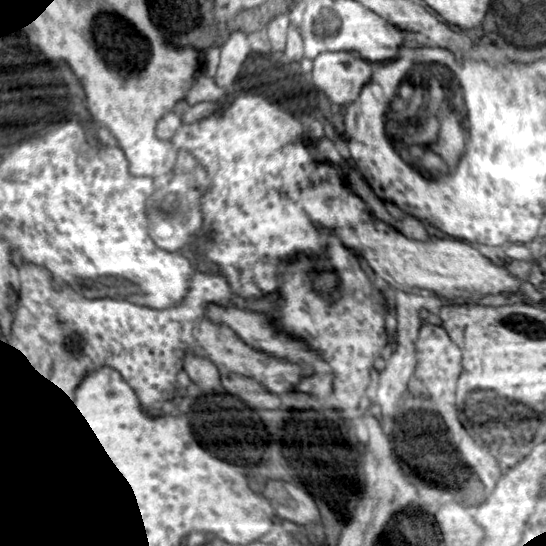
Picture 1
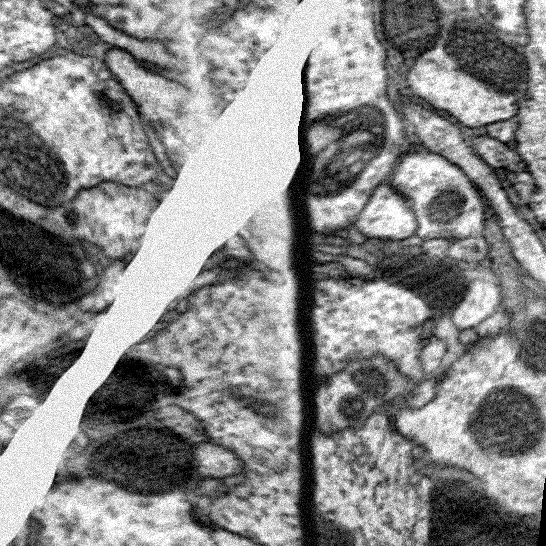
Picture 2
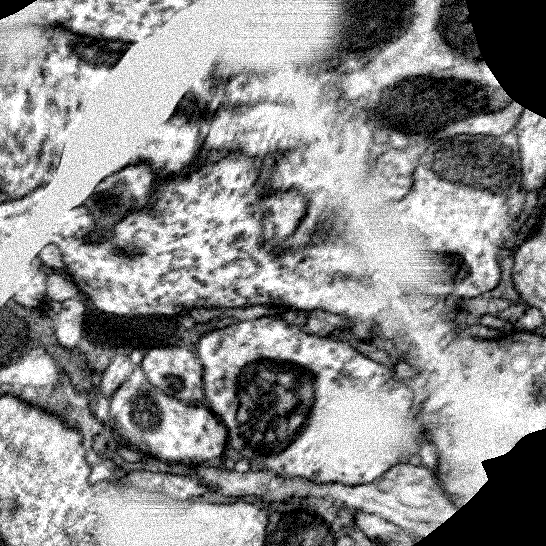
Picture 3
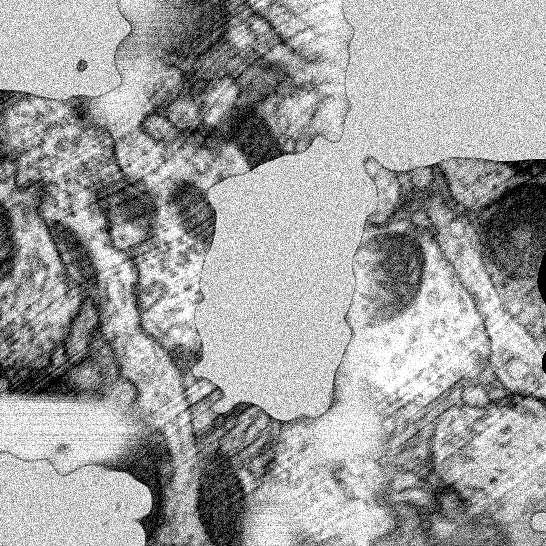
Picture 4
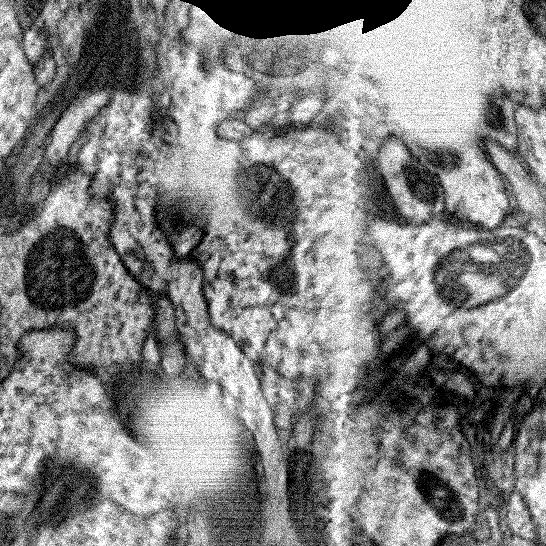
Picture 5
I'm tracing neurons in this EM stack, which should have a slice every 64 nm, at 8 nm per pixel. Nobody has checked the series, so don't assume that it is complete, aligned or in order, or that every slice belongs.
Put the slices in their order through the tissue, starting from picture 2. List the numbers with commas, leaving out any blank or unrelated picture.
2, 1, 3, 4, 5

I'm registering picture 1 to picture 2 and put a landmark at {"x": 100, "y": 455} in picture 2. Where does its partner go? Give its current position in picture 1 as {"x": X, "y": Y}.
{"x": 252, "y": 465}

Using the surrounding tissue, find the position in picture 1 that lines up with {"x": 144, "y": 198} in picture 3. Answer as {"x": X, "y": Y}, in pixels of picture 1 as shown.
{"x": 188, "y": 233}

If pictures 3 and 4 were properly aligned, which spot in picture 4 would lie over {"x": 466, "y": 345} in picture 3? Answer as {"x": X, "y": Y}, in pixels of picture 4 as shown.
{"x": 446, "y": 474}

